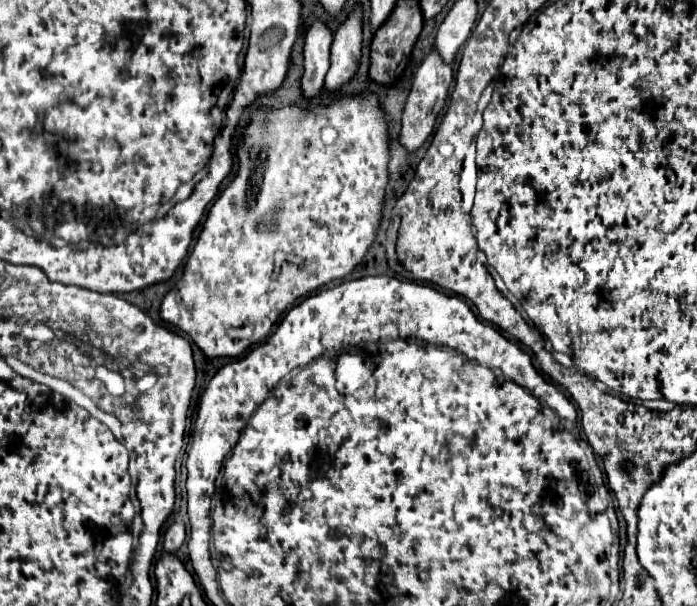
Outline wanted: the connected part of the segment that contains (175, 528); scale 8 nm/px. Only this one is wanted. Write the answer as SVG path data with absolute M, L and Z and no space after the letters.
M171 523L163 535L163 549L175 553L185 541L185 527L183 523Z

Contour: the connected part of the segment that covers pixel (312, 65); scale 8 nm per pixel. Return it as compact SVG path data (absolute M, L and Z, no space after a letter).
M321 19L313 21L305 35L305 75L303 75L303 89L309 97L315 97L321 87L325 73L329 69L329 47L331 47L333 33Z

